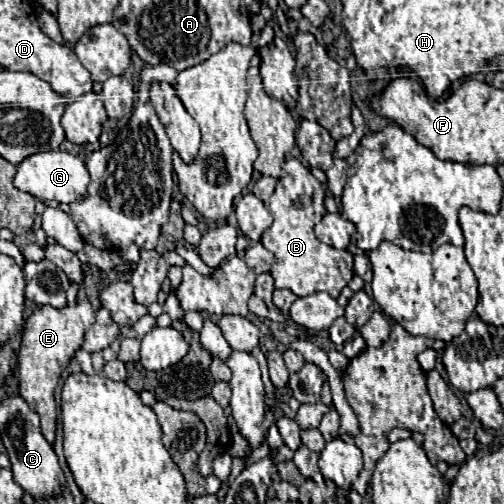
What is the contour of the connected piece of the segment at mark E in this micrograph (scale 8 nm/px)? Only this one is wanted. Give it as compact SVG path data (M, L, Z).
M88 299L78 301L74 307L54 309L54 307L38 307L24 323L24 337L22 347L18 353L18 391L20 397L40 415L42 435L52 445L54 443L54 429L56 429L56 403L54 403L54 389L58 385L60 373L68 367L70 359L80 351L84 343L84 333L92 327L94 309Z

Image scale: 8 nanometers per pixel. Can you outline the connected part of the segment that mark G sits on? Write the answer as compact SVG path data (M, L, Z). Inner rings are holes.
M44 151L26 157L18 165L18 173L14 177L14 185L20 191L26 191L42 201L60 201L60 203L76 203L88 195L90 175L82 159L70 155L68 151Z

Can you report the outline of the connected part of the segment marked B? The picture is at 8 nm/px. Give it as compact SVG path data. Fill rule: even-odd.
M288 159L284 177L280 177L274 195L269 199L274 223L262 235L262 245L274 253L276 261L270 269L276 289L290 289L298 297L326 291L338 299L340 291L350 283L354 271L352 255L344 249L334 249L314 235L314 225L324 217L324 189L320 181L298 159Z

